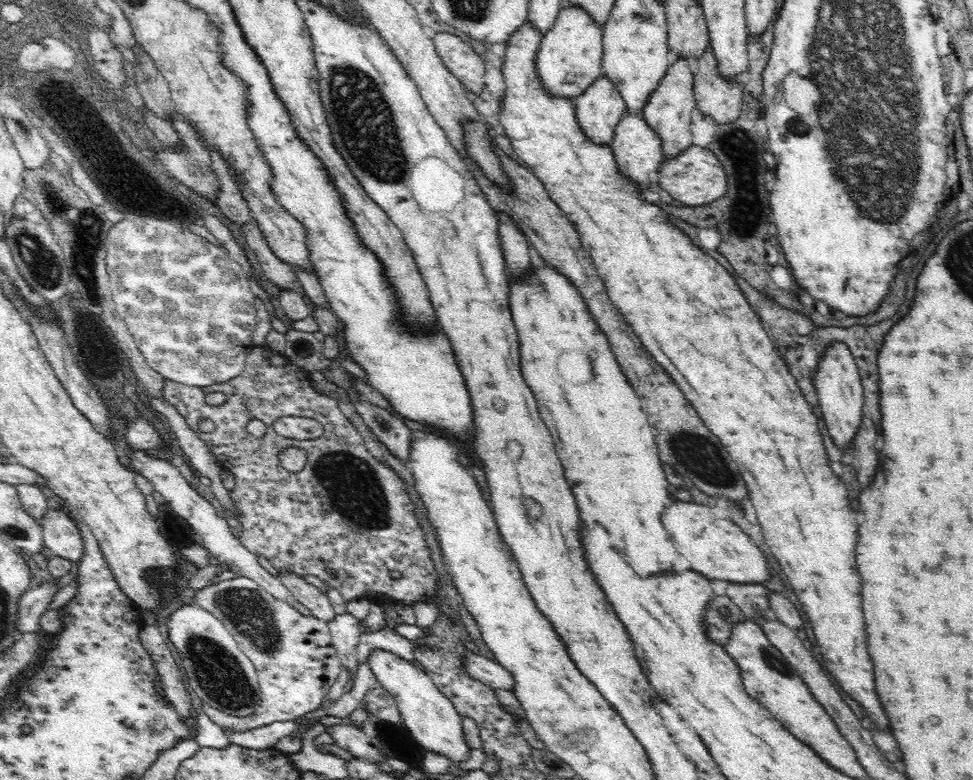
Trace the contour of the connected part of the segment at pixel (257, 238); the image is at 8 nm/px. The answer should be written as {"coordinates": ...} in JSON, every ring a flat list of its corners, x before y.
{"coordinates":[[248,225,242,230,248,247,252,248,252,251,256,253,258,261,262,266,261,271,266,274,266,277,274,281,279,287,290,288,298,292,298,294,305,295,304,289,298,281,292,266,283,260,280,260,268,246,268,243,264,240,262,232,256,228,256,226]]}

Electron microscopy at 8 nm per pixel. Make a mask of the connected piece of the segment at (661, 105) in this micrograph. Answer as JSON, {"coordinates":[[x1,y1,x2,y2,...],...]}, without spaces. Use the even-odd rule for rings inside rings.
{"coordinates":[[674,58,674,62,668,67,663,79,656,86,655,91,649,96,648,104,644,106,642,112,648,127,659,134,660,141,663,141,663,152,669,156,678,156,692,142,692,116,696,112,695,84,693,84,693,74,687,58]]}

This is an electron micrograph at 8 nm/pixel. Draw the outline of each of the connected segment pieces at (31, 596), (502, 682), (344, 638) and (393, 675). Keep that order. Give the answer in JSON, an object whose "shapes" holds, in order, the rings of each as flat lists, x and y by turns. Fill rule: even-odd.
{"shapes":[[[43,583,38,588,31,588,28,594,22,597,20,602,20,616,18,616,18,628,22,632,38,632,40,630,40,616,50,607,51,596,55,593,59,583]],[[470,653,467,656,467,671,471,678,481,681,492,689,511,691,513,677,498,662]],[[349,613,336,615,333,621,328,621,329,631,337,657,351,672,358,670,357,647,360,632,359,620]],[[376,649,370,654,369,667,378,684,395,698,410,741,416,742,425,751,443,754,454,762,464,760,468,756,470,747,464,740,462,716,421,666,392,652]]]}

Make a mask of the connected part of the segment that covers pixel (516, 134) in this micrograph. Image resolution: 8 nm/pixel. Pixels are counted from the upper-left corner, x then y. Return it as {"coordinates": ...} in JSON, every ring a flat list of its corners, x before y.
{"coordinates":[[524,24,520,26,520,29,508,40,504,64,501,66,506,88,503,100,501,101,500,113,500,123,502,123,504,130,506,130,506,136,510,139,520,160,530,166,530,172,544,185,545,190,550,193,550,196,557,202,557,205,575,224,582,244,591,254,593,263,605,284,605,289,613,304,624,315,625,321,632,327,632,330,636,333,637,338,642,341,642,345,646,347,648,353,652,354,652,357,658,364,662,364,665,371,673,378,673,381,676,382,676,385,691,402,691,405,700,415,704,424,720,439,722,446,730,452,730,457,736,462,743,481,747,484,750,502,754,504,756,514,758,514,758,520,760,520,760,524,762,524,764,538,772,554,776,556,776,560,778,560,781,566,781,572,784,572,784,574,788,576,788,580,790,580,790,584,792,584,792,588,794,588,798,600,800,604,802,604,806,616,810,619,814,632,816,632,814,636,816,636,816,642,818,642,817,655,820,660,825,662,824,668,828,670,831,676,835,676,836,680,838,680,838,684,842,686,845,692,860,704,864,710,864,714,866,714,876,726,880,726,884,732,888,732,888,722,884,722,884,714,880,714,880,706,876,706,874,664,872,664,873,660,870,660,870,654,868,654,867,628,866,622,864,622,864,614,862,614,862,596,860,596,860,590,862,590,862,584,860,584,860,582,862,582,862,578,860,578,858,564,856,564,858,522,852,518,852,508,850,508,848,490,846,490,842,479,832,470,829,464,830,460,826,447,824,446,822,433,820,433,818,417,814,414,811,405,807,403,800,386,798,386,797,379,789,370,786,360,784,360,778,352,773,336,766,333,763,326,762,315,759,315,753,309,753,306,743,295,734,277,730,275,726,267,721,265,718,260,712,256,708,256,708,253,698,247,697,244,694,244,694,242,688,238,688,234,682,234,682,230,670,222,670,214,666,213,666,211,656,205,656,203,650,204,648,200,642,197,644,190,639,188,639,184,625,176,625,174,619,170,619,164,615,159,611,143,598,144,594,142,594,146,584,146,584,142,580,142,580,134,576,134,576,126,572,126,573,98,551,94,549,90,545,89,541,78,539,78,537,71,537,54,540,50,541,40,544,34,545,32,536,29,535,26]]}

